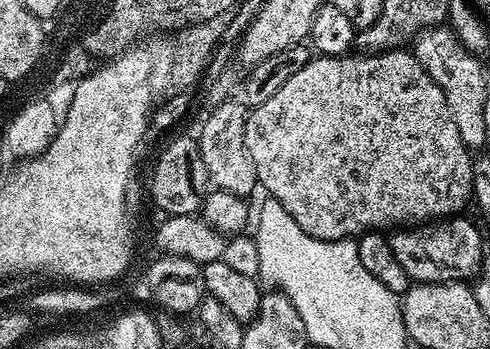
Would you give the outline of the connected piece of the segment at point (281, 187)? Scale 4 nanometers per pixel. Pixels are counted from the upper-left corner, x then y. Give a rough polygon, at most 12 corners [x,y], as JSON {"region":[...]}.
{"region":[[406,49],[312,57],[245,124],[336,242],[435,224],[472,151]]}

